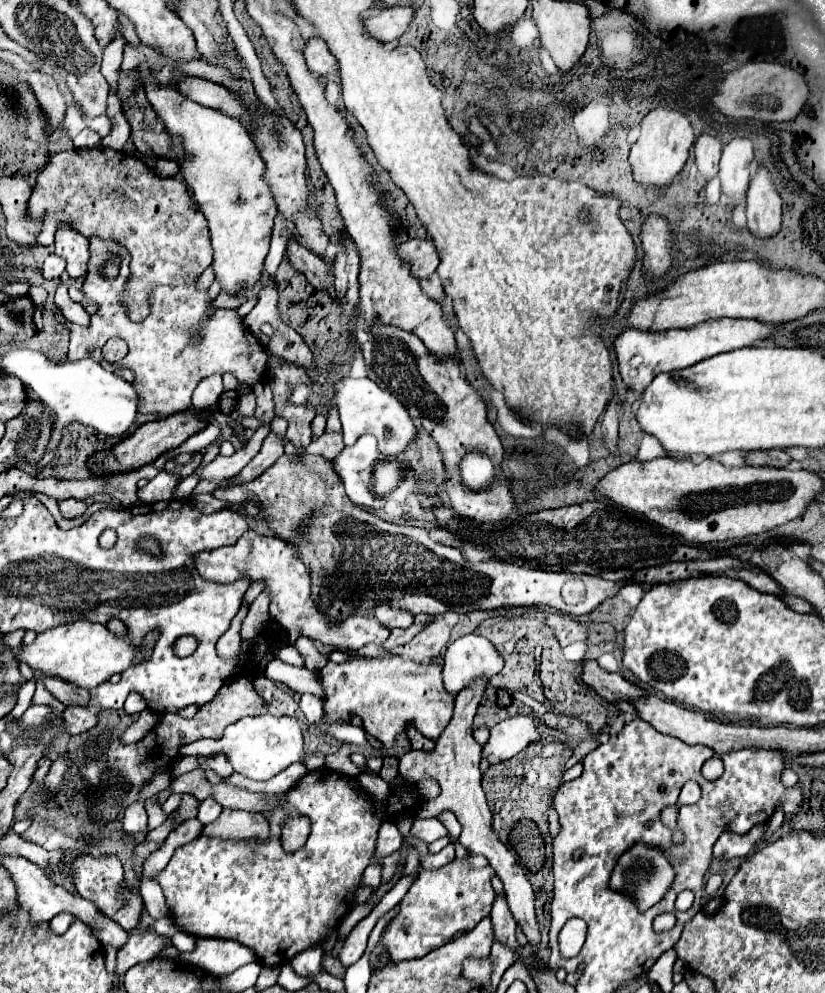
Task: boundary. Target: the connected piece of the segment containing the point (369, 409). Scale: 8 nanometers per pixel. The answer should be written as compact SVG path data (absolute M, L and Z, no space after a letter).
M344 376L342 380L336 382L336 386L318 386L318 384L296 386L292 390L290 402L302 404L306 400L310 404L316 404L318 400L320 402L332 400L338 406L340 422L342 422L342 438L344 438L346 446L352 446L358 440L358 436L372 434L378 440L378 452L382 456L386 456L386 460L396 460L396 458L404 458L402 454L416 440L416 432L418 432L420 424L414 418L410 418L406 406L396 396L382 390L376 382L372 382L368 378Z

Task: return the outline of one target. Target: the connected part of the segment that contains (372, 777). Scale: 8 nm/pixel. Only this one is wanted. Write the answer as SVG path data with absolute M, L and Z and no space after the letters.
M363 773L355 778L361 788L378 802L386 800L390 794L389 784L380 777L379 773Z

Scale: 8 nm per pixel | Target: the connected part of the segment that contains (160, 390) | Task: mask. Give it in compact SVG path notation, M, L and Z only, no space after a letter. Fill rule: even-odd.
M126 248L121 255L121 265L116 278L104 278L94 270L88 271L84 282L84 294L100 304L100 310L92 316L90 326L78 326L66 320L56 308L56 320L64 324L70 332L70 350L68 360L80 360L86 356L88 346L104 346L108 338L122 338L128 344L128 354L122 362L114 364L114 370L128 368L134 372L134 388L138 392L138 412L140 414L174 414L182 408L190 408L190 396L200 380L212 374L230 372L238 384L254 386L266 380L266 352L260 350L252 332L244 328L238 310L218 310L214 316L204 320L206 310L210 308L208 292L198 290L194 284L180 284L178 288L158 286L152 290L152 314L142 322L132 322L120 302L124 284L128 280L131 256ZM192 332L200 332L202 338L196 344L190 344Z

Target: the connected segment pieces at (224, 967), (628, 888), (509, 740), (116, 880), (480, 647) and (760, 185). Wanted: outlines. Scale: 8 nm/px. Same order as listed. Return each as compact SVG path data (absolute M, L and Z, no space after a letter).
M196 938L194 952L180 952L180 960L194 964L214 976L232 974L244 964L258 962L254 954L248 952L246 946L234 940L218 940L218 938Z
M636 844L620 856L620 860L612 872L612 878L610 878L610 886L618 892L626 892L626 894L634 896L634 900L638 900L638 906L642 910L646 910L646 908L654 906L658 900L662 900L662 896L666 894L666 890L672 884L672 878L674 878L674 870L664 856L650 856L648 846Z
M516 716L506 718L500 724L490 728L490 738L482 746L482 756L488 764L500 764L518 752L522 752L528 744L538 740L538 730L542 722L532 716Z
M80 854L80 858L74 860L68 868L72 870L70 876L72 876L72 882L74 882L74 888L82 898L92 900L98 906L98 910L102 910L104 916L118 922L124 930L130 932L130 930L134 930L138 926L140 914L144 910L144 902L142 902L140 892L136 892L134 888L124 886L122 862L116 856L94 858L90 854Z
M468 634L452 642L444 656L444 688L450 696L472 686L478 678L484 678L486 686L492 676L504 668L500 652L490 644L490 640Z
M758 166L754 172L754 180L750 180L748 206L746 206L750 234L762 240L776 236L782 224L780 206L782 202L768 170Z

